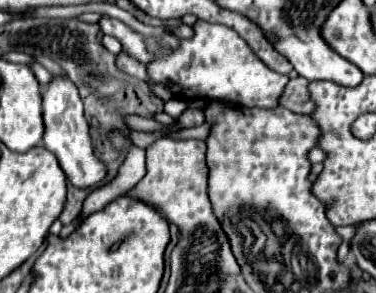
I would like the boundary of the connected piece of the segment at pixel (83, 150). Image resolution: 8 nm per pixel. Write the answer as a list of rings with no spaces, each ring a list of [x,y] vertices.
[[[53,75],[53,79],[43,87],[43,121],[45,121],[45,147],[55,153],[61,169],[75,187],[95,187],[105,177],[105,165],[93,155],[89,139],[89,123],[83,117],[83,103],[75,83],[65,75]]]

